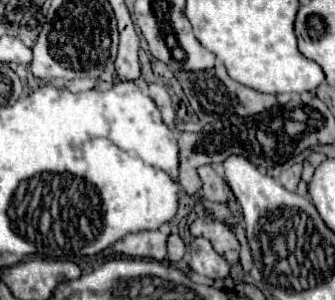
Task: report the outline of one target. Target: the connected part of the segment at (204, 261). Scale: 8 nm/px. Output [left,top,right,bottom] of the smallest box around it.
[189,238,229,280]

